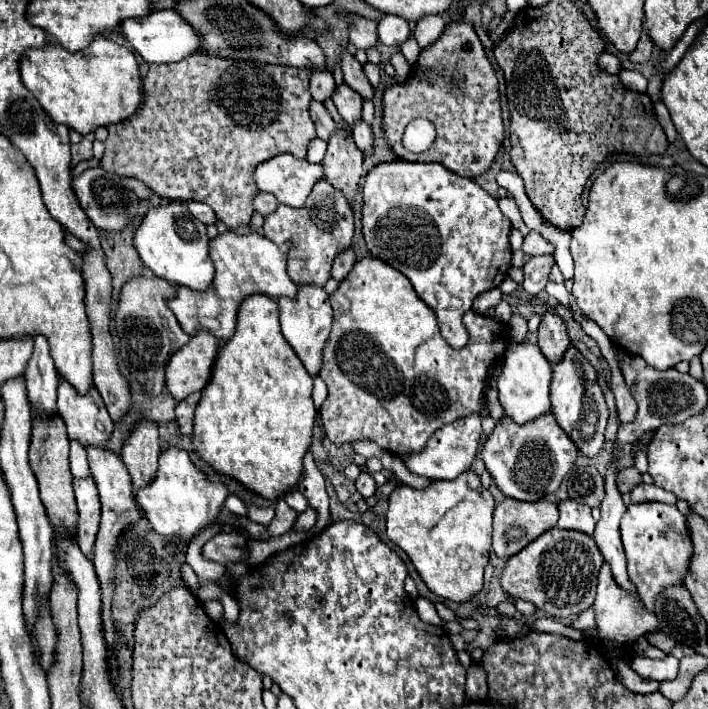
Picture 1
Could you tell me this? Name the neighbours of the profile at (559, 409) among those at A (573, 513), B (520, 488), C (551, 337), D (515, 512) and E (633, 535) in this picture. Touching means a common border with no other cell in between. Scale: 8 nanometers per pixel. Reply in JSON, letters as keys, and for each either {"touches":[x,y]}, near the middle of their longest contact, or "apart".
{"A":"apart","B":{"touches":[564,432]},"C":{"touches":[562,356]},"D":"apart","E":"apart"}

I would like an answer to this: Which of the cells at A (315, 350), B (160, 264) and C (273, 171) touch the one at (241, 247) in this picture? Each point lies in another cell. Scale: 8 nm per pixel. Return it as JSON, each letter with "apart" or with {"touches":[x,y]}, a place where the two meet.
{"A":{"touches":[288,296]},"B":{"touches":[213,277]},"C":"apart"}

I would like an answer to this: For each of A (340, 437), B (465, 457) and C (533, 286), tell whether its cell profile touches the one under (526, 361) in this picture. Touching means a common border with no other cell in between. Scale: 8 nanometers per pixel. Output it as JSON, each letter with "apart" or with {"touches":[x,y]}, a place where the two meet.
{"A":{"touches":[505,351]},"B":"apart","C":"apart"}

